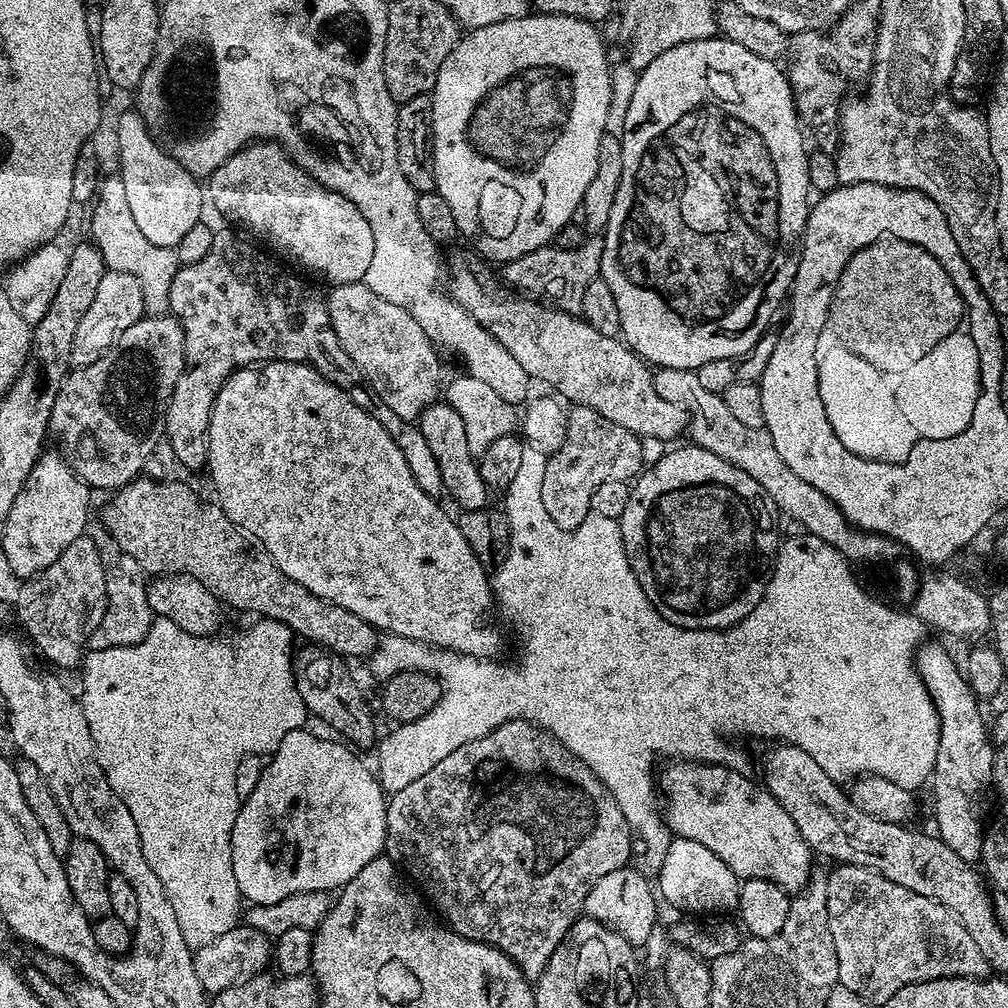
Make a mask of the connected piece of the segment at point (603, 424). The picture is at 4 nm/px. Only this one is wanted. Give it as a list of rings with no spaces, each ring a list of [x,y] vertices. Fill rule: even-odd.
[[[573,407],[568,413],[566,438],[560,449],[548,456],[546,474],[542,478],[542,506],[546,506],[546,514],[550,514],[559,528],[577,528],[589,516],[594,490],[598,490],[602,482],[631,481],[640,475],[645,463],[640,444],[641,437],[625,426],[618,426],[594,409]]]

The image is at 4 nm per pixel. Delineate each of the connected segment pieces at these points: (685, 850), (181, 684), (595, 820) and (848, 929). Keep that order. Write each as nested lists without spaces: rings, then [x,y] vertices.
[[[673,837],[658,873],[659,895],[672,905],[690,914],[718,914],[736,908],[741,881],[712,850],[693,839]]]
[[[163,618],[153,619],[149,632],[140,642],[134,645],[126,645],[121,648],[102,649],[97,652],[89,651],[82,661],[82,673],[84,672],[84,689],[78,692],[80,701],[80,709],[86,714],[86,726],[90,726],[90,738],[94,742],[94,750],[96,751],[96,761],[98,766],[102,766],[102,770],[106,774],[106,778],[110,782],[110,786],[114,790],[114,794],[118,794],[118,798],[122,798],[122,802],[126,802],[126,810],[130,810],[131,817],[134,818],[134,826],[138,826],[138,834],[142,838],[142,854],[146,854],[146,862],[150,862],[150,867],[154,869],[154,874],[158,874],[158,878],[162,878],[162,886],[166,886],[166,898],[170,898],[170,906],[174,906],[174,918],[178,918],[178,930],[182,930],[182,938],[188,943],[189,948],[195,950],[204,944],[214,942],[214,938],[222,938],[222,934],[226,934],[231,928],[237,927],[239,918],[242,916],[242,908],[240,912],[240,904],[242,905],[242,897],[238,890],[238,882],[234,878],[234,870],[232,869],[232,827],[234,826],[234,818],[238,818],[242,799],[238,794],[235,785],[235,778],[239,774],[239,764],[243,762],[246,755],[256,755],[263,757],[265,754],[271,754],[276,751],[276,747],[282,742],[282,738],[286,738],[286,734],[290,734],[290,730],[295,728],[303,728],[310,720],[310,713],[298,690],[296,689],[296,674],[294,671],[294,647],[292,648],[292,640],[294,641],[294,633],[282,622],[277,620],[266,620],[263,618],[255,621],[249,628],[244,628],[237,634],[233,640],[216,640],[212,636],[195,636],[190,634],[186,629],[179,628],[173,620]]]
[[[511,720],[466,746],[458,746],[454,754],[442,758],[442,762],[426,770],[422,778],[414,778],[410,786],[402,786],[402,790],[391,793],[386,810],[386,826],[388,836],[384,839],[384,852],[388,859],[398,862],[399,867],[415,881],[419,891],[431,901],[434,908],[436,903],[435,911],[443,917],[447,927],[460,936],[502,950],[520,967],[529,982],[539,980],[554,950],[566,938],[572,925],[583,913],[586,894],[590,894],[590,886],[594,886],[598,878],[610,874],[610,870],[625,867],[631,861],[628,859],[632,856],[632,844],[634,845],[632,827],[626,822],[622,810],[618,810],[618,802],[614,802],[603,782],[582,761],[570,755],[549,732],[537,728],[526,720]]]
[[[841,863],[829,871],[828,880],[829,926],[838,960],[838,984],[846,990],[854,990],[854,994],[869,1006],[882,1006],[894,998],[898,990],[918,982],[989,975],[990,965],[982,950],[978,950],[978,942],[970,938],[966,926],[962,926],[946,906],[934,902],[929,896],[906,890],[906,886],[898,886],[898,882],[890,882],[890,878],[881,872],[873,872],[861,864]]]

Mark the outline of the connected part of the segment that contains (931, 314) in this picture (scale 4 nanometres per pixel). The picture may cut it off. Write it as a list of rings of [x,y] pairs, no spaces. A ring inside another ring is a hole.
[[[881,238],[875,244],[868,244],[855,252],[850,262],[846,262],[838,286],[834,290],[828,317],[822,326],[822,334],[818,334],[816,365],[818,394],[823,398],[824,404],[828,404],[828,416],[832,416],[832,424],[836,424],[834,431],[840,432],[840,440],[844,440],[844,444],[850,444],[852,452],[864,452],[864,456],[888,456],[888,460],[896,460],[896,456],[904,456],[904,452],[908,452],[908,444],[912,444],[916,436],[944,436],[944,432],[956,432],[956,428],[964,428],[964,420],[968,420],[968,412],[972,412],[972,400],[920,400],[918,396],[920,382],[950,382],[950,360],[970,360],[970,354],[956,354],[956,350],[962,346],[961,341],[953,338],[948,332],[948,283],[952,279],[943,264],[939,264],[929,252],[905,240]],[[943,340],[950,340],[950,348],[946,348],[942,362],[938,360],[938,354],[932,362],[930,358],[926,362],[920,360],[924,358],[928,346],[934,346]]]

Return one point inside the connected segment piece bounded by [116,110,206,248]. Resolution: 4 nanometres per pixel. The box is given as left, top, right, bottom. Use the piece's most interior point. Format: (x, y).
(167, 202)

